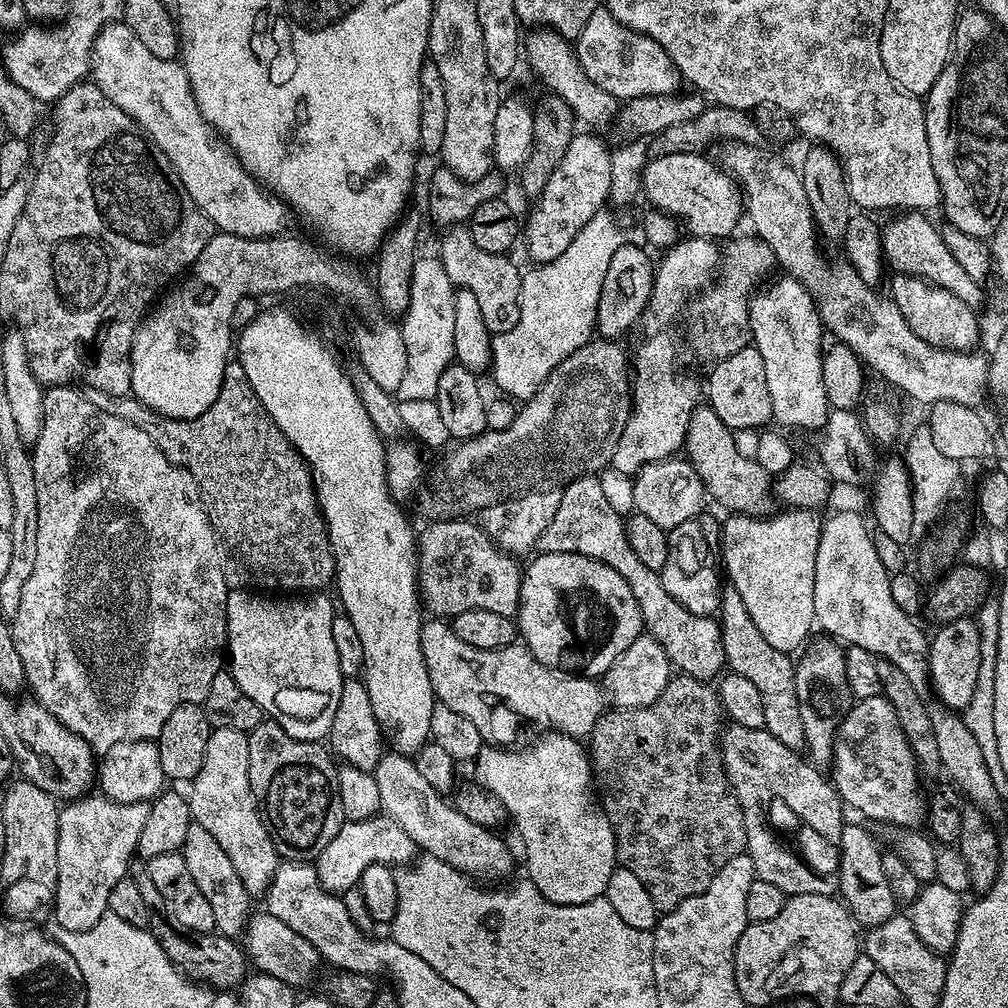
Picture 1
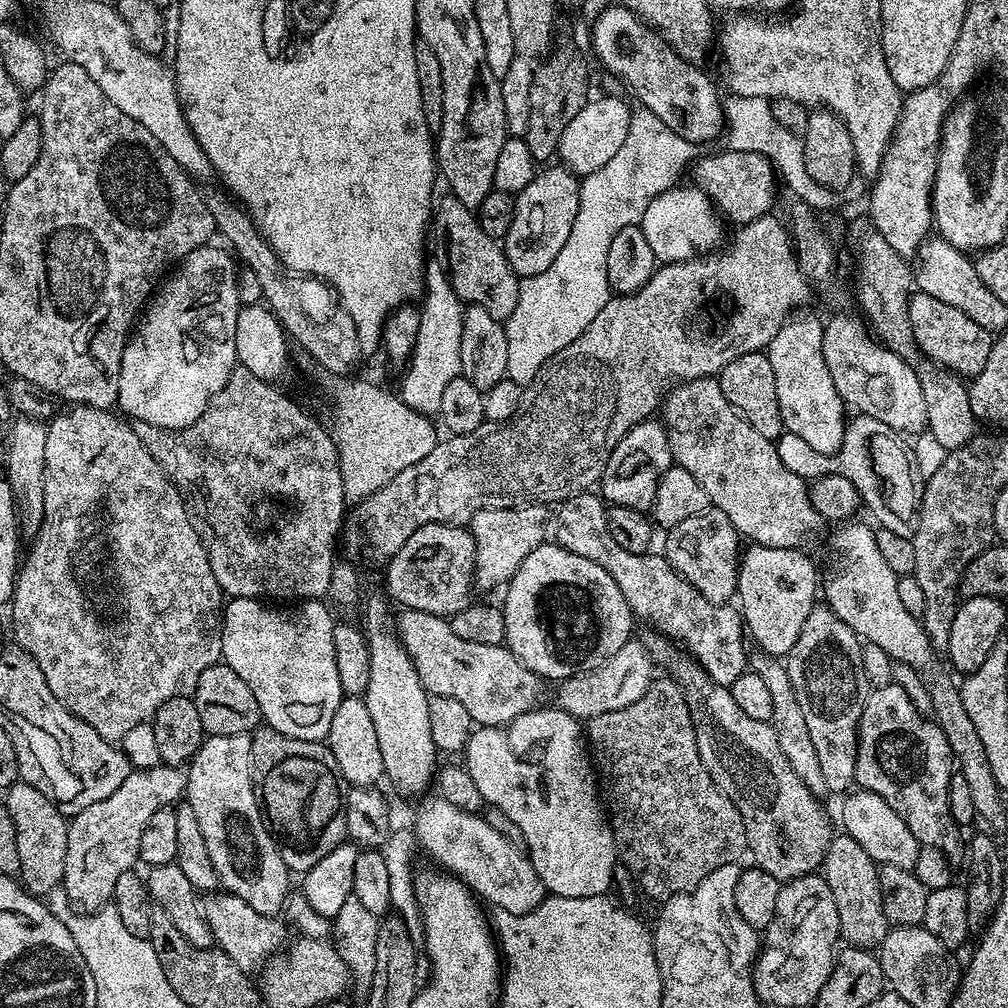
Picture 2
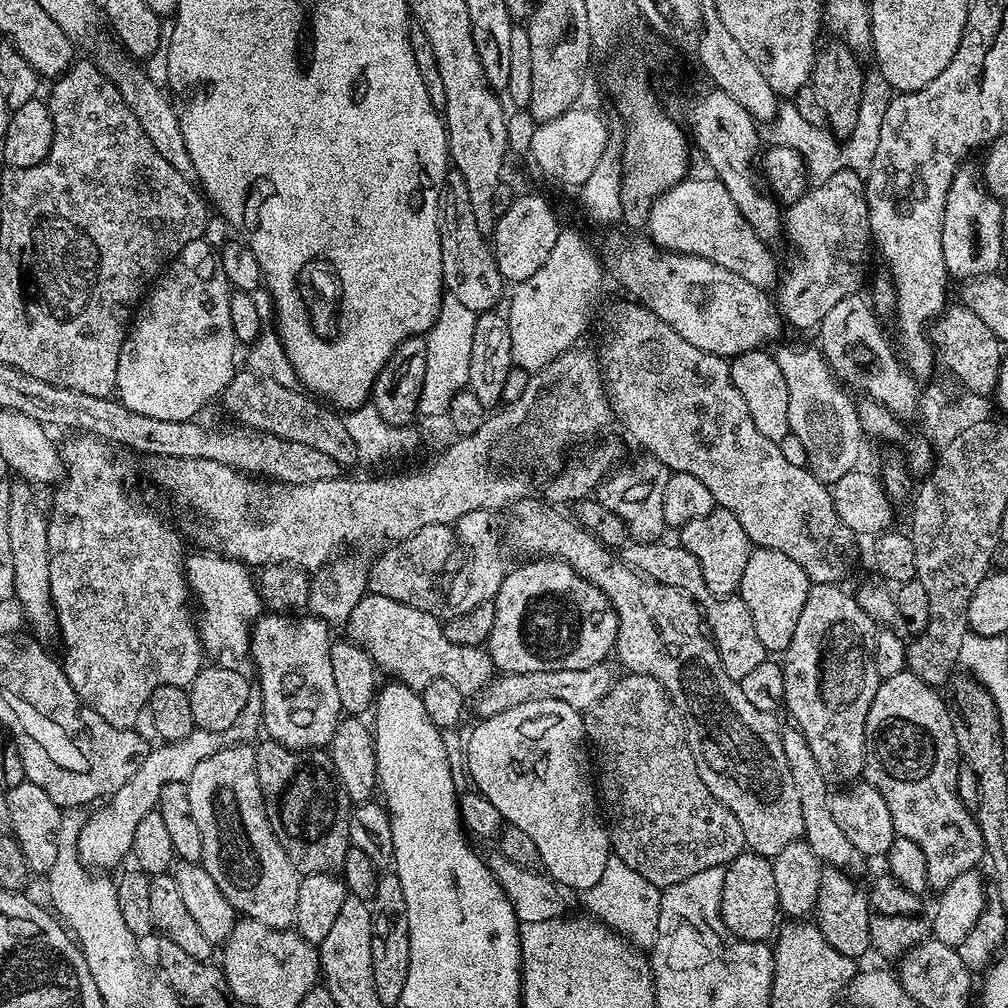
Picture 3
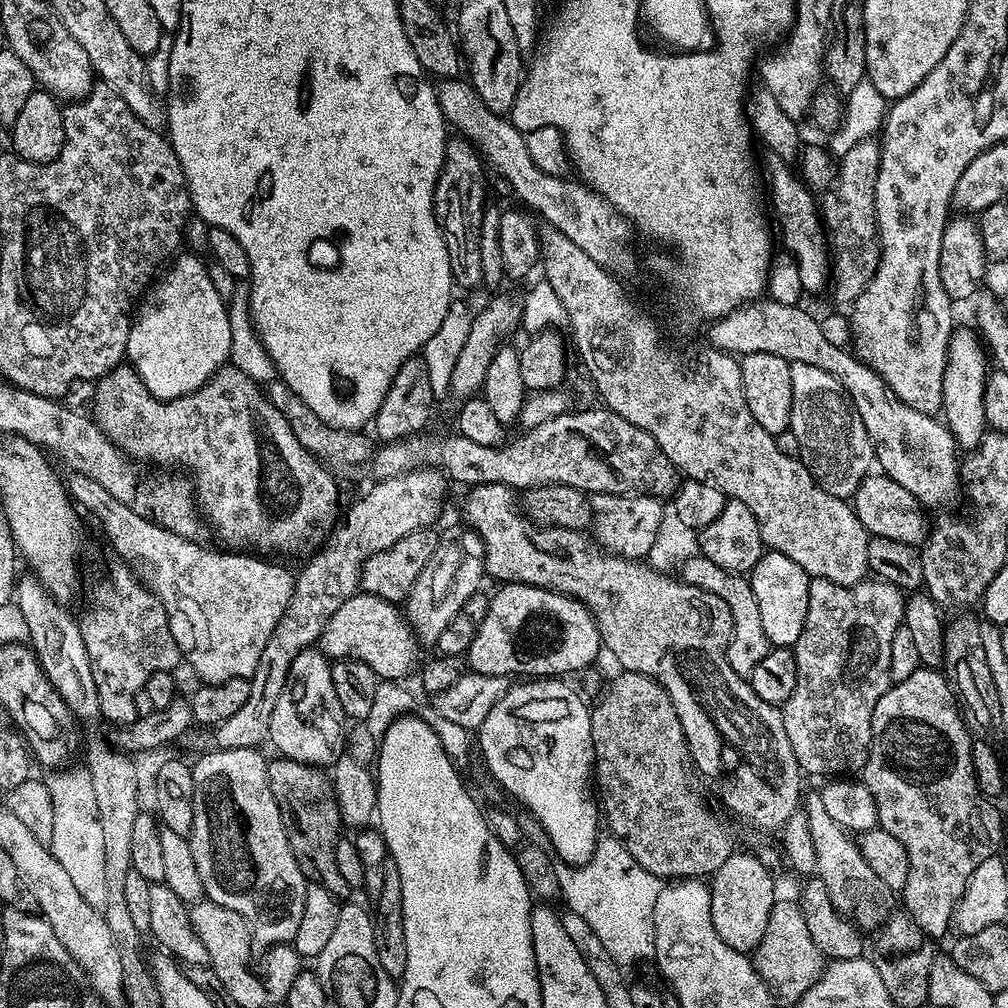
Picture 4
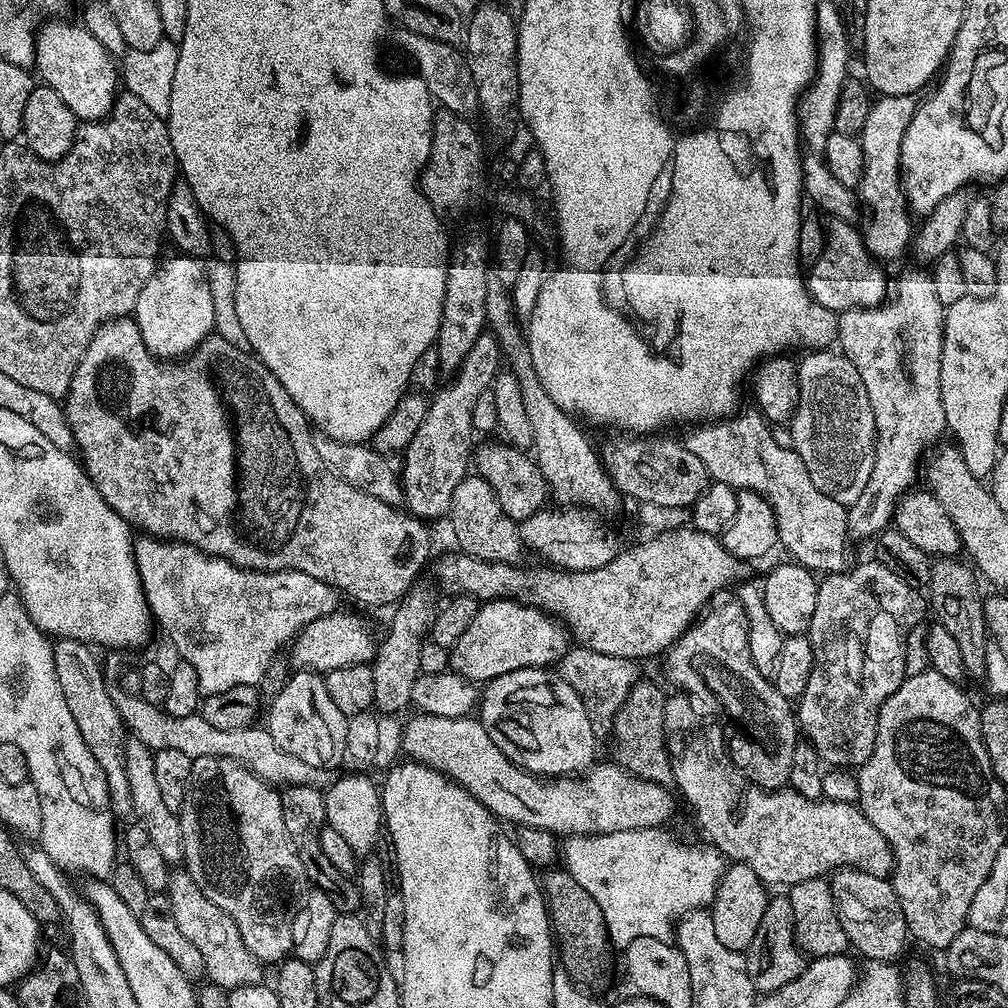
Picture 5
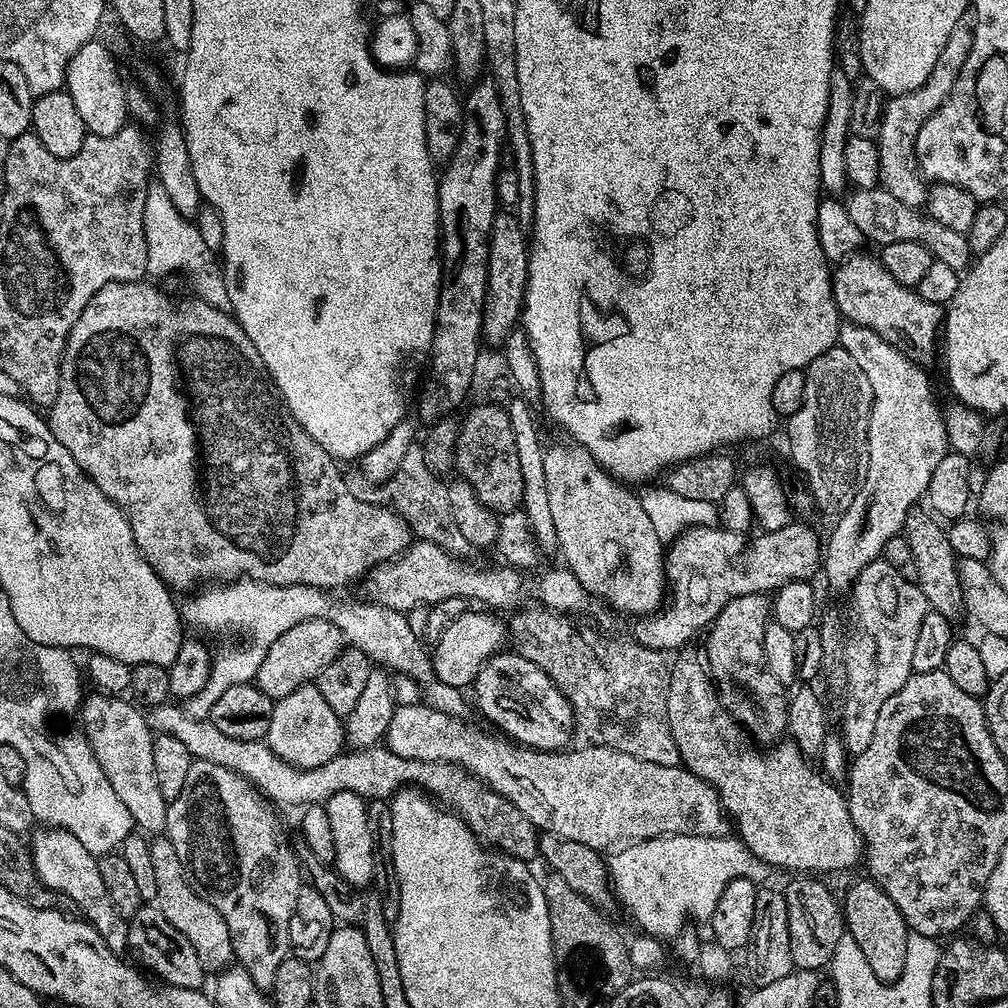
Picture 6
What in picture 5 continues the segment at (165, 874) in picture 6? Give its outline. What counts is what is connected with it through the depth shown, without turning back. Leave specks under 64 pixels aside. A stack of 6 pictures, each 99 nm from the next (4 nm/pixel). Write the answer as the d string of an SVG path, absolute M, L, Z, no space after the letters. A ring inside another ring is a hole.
M186 870L171 873L166 895L174 922L178 922L178 930L182 930L184 937L201 952L204 976L211 983L231 990L247 984L259 984L265 979L261 961L256 960L250 950L246 950L246 942L242 942L242 934L238 934L234 918L230 918L222 906L214 906L214 902L210 902L210 898L198 890L198 882L194 882Z

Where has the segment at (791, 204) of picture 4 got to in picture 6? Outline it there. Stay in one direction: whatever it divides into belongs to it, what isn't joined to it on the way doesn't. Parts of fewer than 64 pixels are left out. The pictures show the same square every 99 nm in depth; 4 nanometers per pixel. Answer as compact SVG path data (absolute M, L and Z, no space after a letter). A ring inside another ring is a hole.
M855 254L846 257L843 261L835 265L834 271L832 273L832 293L834 294L834 302L838 306L841 317L843 317L843 319L847 321L847 323L857 324L858 326L866 326L866 330L874 330L874 334L878 334L880 337L882 337L882 339L890 341L890 343L894 345L897 350L899 350L900 352L905 352L907 356L914 361L915 364L928 366L928 363L930 363L931 360L934 359L936 356L936 344L938 348L938 341L941 339L942 336L942 325L945 322L945 309L939 304L935 304L934 302L930 302L929 300L923 300L919 292L911 288L907 288L905 284L899 284L898 281L886 271L883 264L880 263L879 259L877 259L875 255L862 255L863 254Z

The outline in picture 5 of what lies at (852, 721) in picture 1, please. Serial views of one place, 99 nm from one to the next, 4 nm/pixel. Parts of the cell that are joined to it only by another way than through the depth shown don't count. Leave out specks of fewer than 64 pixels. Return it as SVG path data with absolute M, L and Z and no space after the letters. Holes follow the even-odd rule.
M931 670L922 674L914 674L905 678L886 698L886 702L880 707L880 717L876 727L876 741L874 750L865 764L860 765L856 776L858 786L858 807L866 814L870 826L886 838L886 842L892 851L892 889L898 894L898 902L902 914L906 918L909 937L913 941L921 940L932 948L946 950L950 942L968 923L970 914L970 902L974 902L974 894L982 887L982 882L990 874L990 866L994 866L994 858L998 858L998 850L1006 843L1004 836L1004 790L1005 785L996 779L991 768L990 758L987 757L986 746L983 745L982 730L980 729L979 707L972 705L972 700L963 692L960 684L950 682L950 678L942 678L942 674Z

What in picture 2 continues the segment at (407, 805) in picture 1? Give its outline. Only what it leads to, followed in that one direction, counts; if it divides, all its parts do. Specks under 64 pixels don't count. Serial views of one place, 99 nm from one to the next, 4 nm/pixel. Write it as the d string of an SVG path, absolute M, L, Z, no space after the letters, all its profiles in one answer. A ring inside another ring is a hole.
M433 796L419 806L414 834L419 845L425 847L445 871L459 876L479 899L484 898L493 907L524 914L536 909L548 895L527 853L504 838L479 813L460 810Z

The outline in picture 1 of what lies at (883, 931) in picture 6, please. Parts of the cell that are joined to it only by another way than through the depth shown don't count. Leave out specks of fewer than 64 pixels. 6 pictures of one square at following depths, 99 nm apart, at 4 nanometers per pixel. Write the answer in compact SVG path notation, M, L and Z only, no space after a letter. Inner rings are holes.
M728 586L720 593L718 609L722 646L727 667L733 672L742 674L749 682L754 682L758 694L762 698L762 714L766 717L764 728L782 746L804 748L804 731L802 730L802 710L798 706L798 690L796 689L796 665L793 657L782 650L774 650L766 638L762 638L758 626L754 626L754 618L750 618L738 590Z

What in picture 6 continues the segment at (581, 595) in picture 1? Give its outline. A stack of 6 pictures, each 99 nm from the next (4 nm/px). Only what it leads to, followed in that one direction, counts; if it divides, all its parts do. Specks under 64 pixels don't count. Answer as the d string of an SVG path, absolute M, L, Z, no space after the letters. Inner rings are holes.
M466 610L462 614L458 614L458 618L454 618L454 622L450 622L450 626L446 626L446 630L442 630L442 638L434 641L434 647L431 649L432 669L436 675L436 679L446 682L446 686L454 686L455 688L464 690L475 685L476 675L482 670L482 666L491 658L501 651L506 644L506 624L499 620L496 615L488 610L480 610L484 612L472 612Z

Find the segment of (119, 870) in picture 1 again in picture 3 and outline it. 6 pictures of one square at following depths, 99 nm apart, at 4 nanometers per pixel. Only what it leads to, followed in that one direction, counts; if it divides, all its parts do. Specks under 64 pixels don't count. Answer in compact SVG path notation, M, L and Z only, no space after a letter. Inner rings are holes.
M254 690L245 708L242 709L242 714L238 714L234 726L230 726L228 730L219 732L195 727L181 740L161 743L159 745L161 748L153 747L149 751L146 762L138 766L138 774L134 774L134 778L130 778L126 786L112 793L107 802L101 803L95 809L97 812L93 816L89 815L85 819L79 838L80 860L94 870L112 870L108 868L114 867L123 856L127 857L131 853L134 830L138 827L138 822L142 822L142 818L146 818L146 814L159 805L160 795L167 784L187 782L190 774L194 774L194 766L210 758L210 754L218 754L218 750L255 741L261 735L263 722L264 699L259 691Z

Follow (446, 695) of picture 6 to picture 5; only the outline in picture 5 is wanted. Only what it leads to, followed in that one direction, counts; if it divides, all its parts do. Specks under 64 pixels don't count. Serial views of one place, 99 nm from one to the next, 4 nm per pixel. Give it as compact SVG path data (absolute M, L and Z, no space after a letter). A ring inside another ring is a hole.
M140 534L135 537L132 545L134 558L138 566L140 581L144 587L144 597L148 602L148 609L157 621L164 620L164 628L172 636L224 636L224 640L204 640L201 644L196 644L192 648L192 653L186 656L187 663L194 666L198 674L198 686L204 696L213 696L222 690L230 690L230 686L250 686L251 684L259 685L268 672L268 667L272 665L273 660L277 657L280 647L287 645L295 639L295 636L314 618L322 618L326 614L337 611L341 607L341 593L335 588L330 587L326 582L318 578L310 578L310 574L302 574L298 570L286 570L285 572L255 572L249 568L239 568L236 564L231 564L229 560L223 560L217 556L208 556L205 552L199 552L194 546L181 544L178 540L162 540L155 536Z

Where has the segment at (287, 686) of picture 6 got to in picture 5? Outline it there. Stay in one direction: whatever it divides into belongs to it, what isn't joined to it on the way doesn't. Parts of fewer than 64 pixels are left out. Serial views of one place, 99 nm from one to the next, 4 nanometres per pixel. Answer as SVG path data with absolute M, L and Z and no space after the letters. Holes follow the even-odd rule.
M337 610L322 618L314 618L314 622L310 622L295 636L290 644L290 664L293 669L327 674L342 670L342 666L371 665L378 651L377 637L372 637L372 632L362 617L344 611Z

